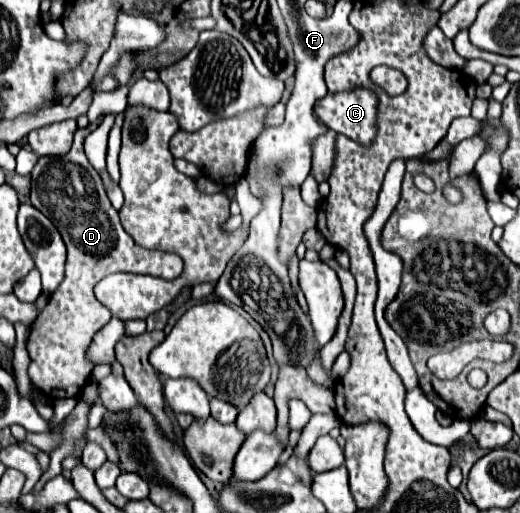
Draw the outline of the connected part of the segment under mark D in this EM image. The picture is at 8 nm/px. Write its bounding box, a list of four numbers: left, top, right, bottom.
[28,118,182,398]

